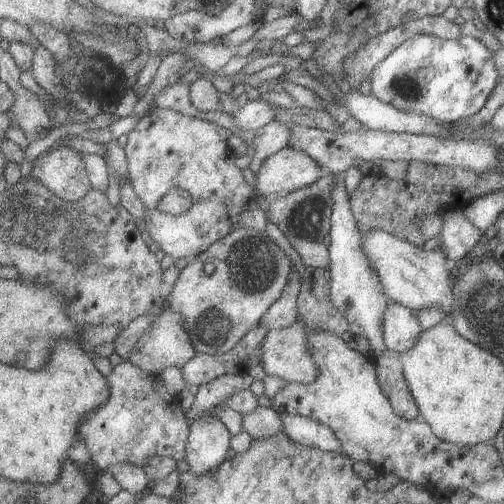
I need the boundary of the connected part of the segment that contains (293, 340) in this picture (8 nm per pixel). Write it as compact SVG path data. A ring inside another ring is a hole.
M301 320L282 329L269 329L262 344L262 368L267 378L274 376L288 383L308 384L316 380L316 362L306 346L306 330Z

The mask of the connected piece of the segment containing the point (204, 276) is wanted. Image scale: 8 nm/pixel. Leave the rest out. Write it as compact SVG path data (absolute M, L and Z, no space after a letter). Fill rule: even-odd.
M244 227L214 242L208 250L189 260L172 284L168 302L174 314L183 316L184 328L190 335L194 350L198 354L221 355L234 348L240 338L258 325L260 318L282 296L282 290L290 278L290 264L290 257L270 240L268 233Z

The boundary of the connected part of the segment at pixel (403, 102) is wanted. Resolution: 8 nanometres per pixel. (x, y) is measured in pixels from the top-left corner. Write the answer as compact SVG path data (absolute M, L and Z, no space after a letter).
M418 34L374 67L369 76L372 94L398 110L424 114L440 122L456 122L479 112L497 85L499 75L492 55L481 40L471 36L442 39Z

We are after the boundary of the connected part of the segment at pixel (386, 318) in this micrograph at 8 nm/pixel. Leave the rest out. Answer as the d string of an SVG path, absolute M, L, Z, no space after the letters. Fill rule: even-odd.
M390 300L382 316L382 332L387 348L400 353L410 350L423 330L411 308Z

